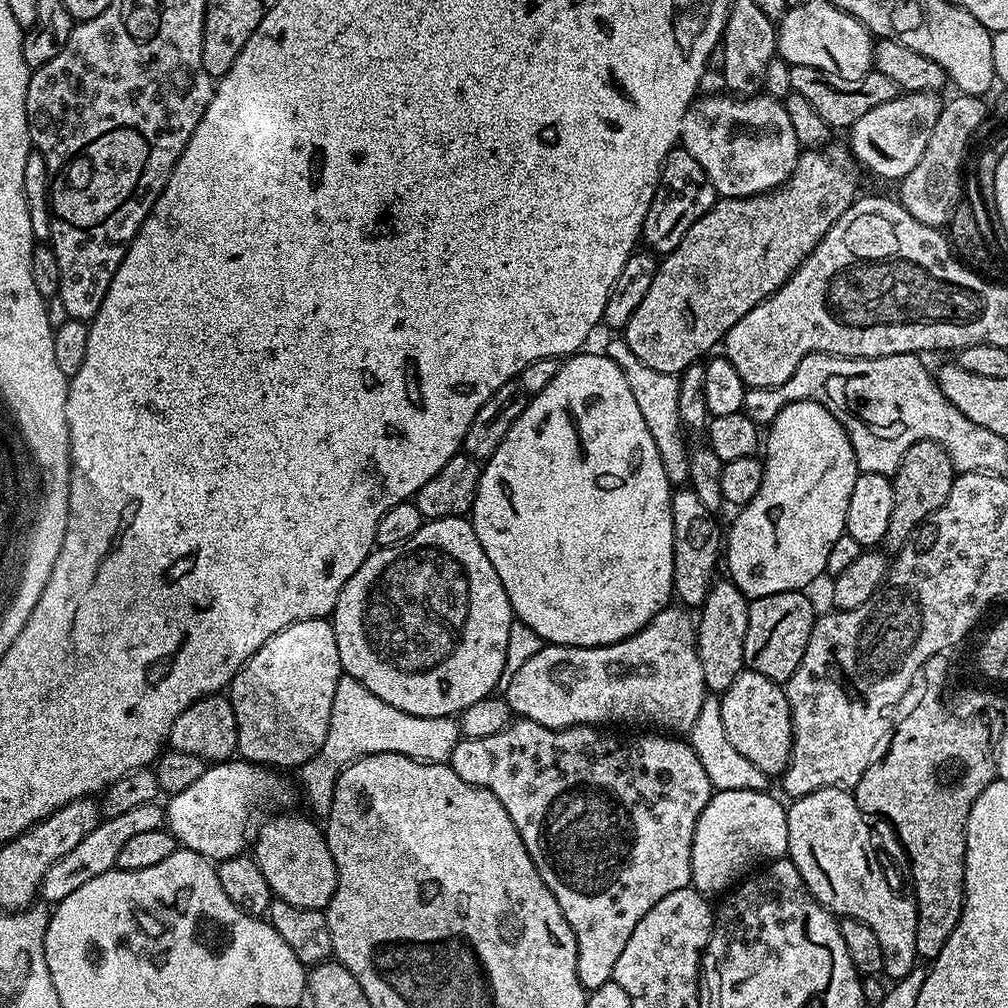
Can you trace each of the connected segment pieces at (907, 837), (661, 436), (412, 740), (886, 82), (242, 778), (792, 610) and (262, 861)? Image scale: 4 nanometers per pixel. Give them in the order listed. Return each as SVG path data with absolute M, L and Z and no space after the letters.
M939 652L930 657L924 663L922 669L922 681L924 680L924 689L920 692L920 697L916 700L916 705L905 714L899 721L895 721L892 730L892 741L886 750L886 754L881 760L871 764L866 770L866 774L862 774L862 778L855 786L854 795L856 805L863 810L869 817L881 816L884 820L892 823L892 828L896 831L896 836L900 839L900 844L904 847L904 852L908 855L908 860L912 863L912 888L914 899L916 901L916 917L918 918L918 926L914 930L914 946L916 947L916 955L921 961L931 962L938 958L938 954L942 954L942 946L946 946L946 941L950 939L950 934L954 934L954 926L958 926L960 915L964 909L964 855L966 854L966 826L970 818L970 810L974 806L974 802L978 798L978 794L982 794L982 790L986 790L986 786L990 786L990 782L997 779L996 775L996 746L1000 742L1002 730L1006 727L1006 720L1000 717L1000 708L996 705L996 700L988 692L983 692L980 688L951 688L948 685L948 659L945 653Z
M616 338L608 344L606 354L626 374L626 383L634 394L634 402L638 402L638 411L642 413L642 419L646 427L650 429L650 438L654 438L654 446L658 446L658 458L662 458L662 470L666 470L666 478L673 489L685 487L688 484L688 454L689 447L684 446L680 411L678 410L678 398L680 397L680 381L673 373L662 370L650 370L634 350L622 338Z
M341 675L338 682L338 690L334 690L334 706L330 706L330 730L326 730L326 742L322 742L322 750L314 754L298 769L300 775L300 788L308 799L308 804L317 812L315 815L320 818L327 817L332 805L332 795L336 779L342 774L346 766L354 761L360 760L363 756L370 754L402 754L406 758L421 760L424 764L442 764L452 759L452 751L457 742L462 738L459 723L451 716L411 716L378 698L378 694L370 694L362 682L354 678Z
M794 64L791 65L789 72L792 91L802 94L802 98L806 98L806 102L810 102L810 106L814 106L814 110L818 110L818 118L826 121L829 129L832 130L836 130L836 128L851 129L852 124L858 122L858 118L862 118L862 114L874 110L874 106L882 106L882 102L890 102L898 95L896 84L890 82L890 78L886 78L886 74L875 70L867 72L863 78L854 82L845 80L833 82L825 76L822 70L814 70L810 66Z
M229 758L205 767L202 778L198 778L187 790L178 790L167 797L166 828L172 833L177 845L205 856L207 860L219 862L234 858L245 851L244 831L248 819L259 804L264 804L276 792L284 792L288 784L283 775L262 764L251 764L243 758Z
M803 591L769 594L753 599L748 606L746 638L744 639L744 667L749 672L757 672L777 682L787 682L798 670L802 654L806 654L806 642L810 642L812 626L816 622L817 609L812 609L812 600Z
M276 816L266 821L256 836L254 859L275 899L290 902L290 906L324 910L336 889L336 867L321 825L312 820L304 816Z

